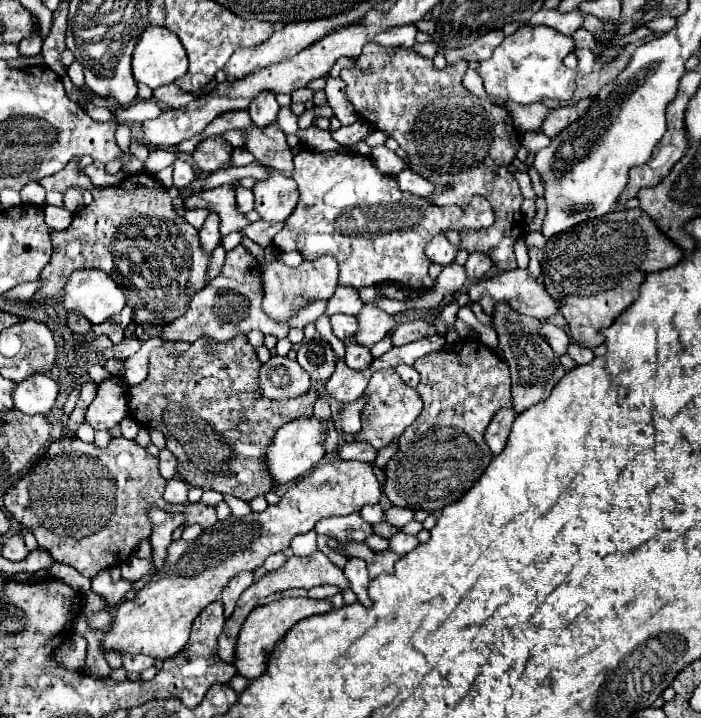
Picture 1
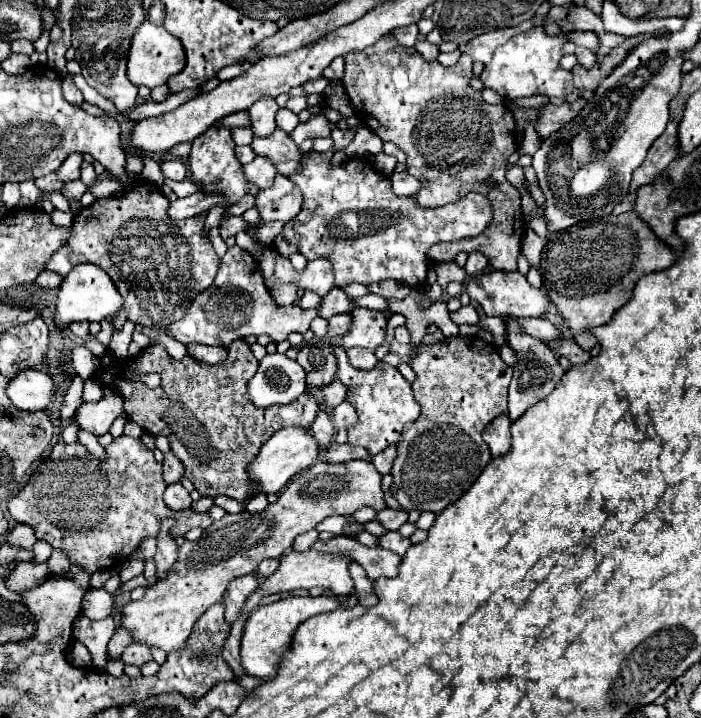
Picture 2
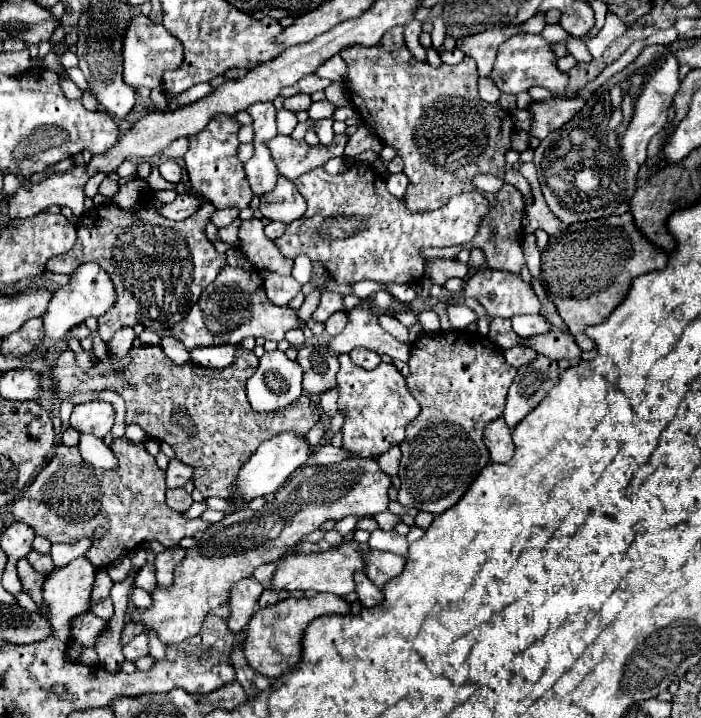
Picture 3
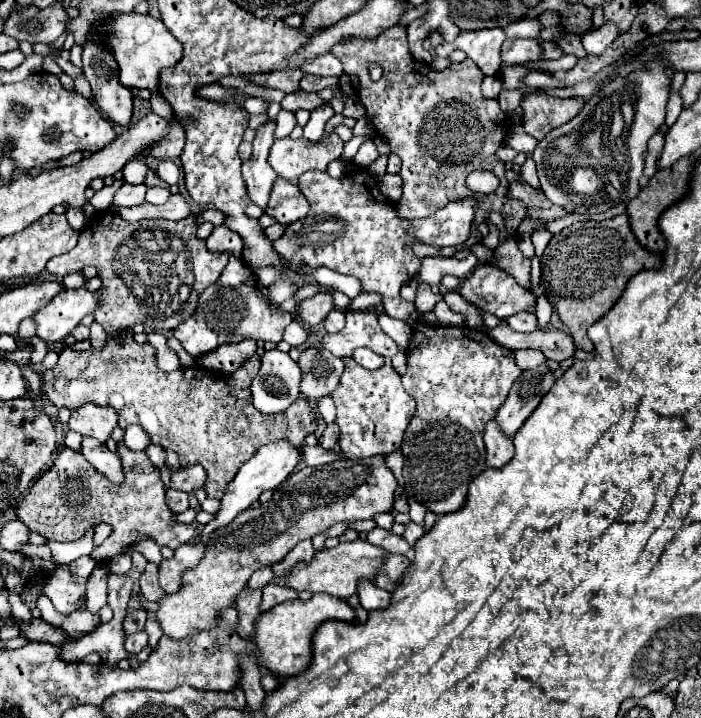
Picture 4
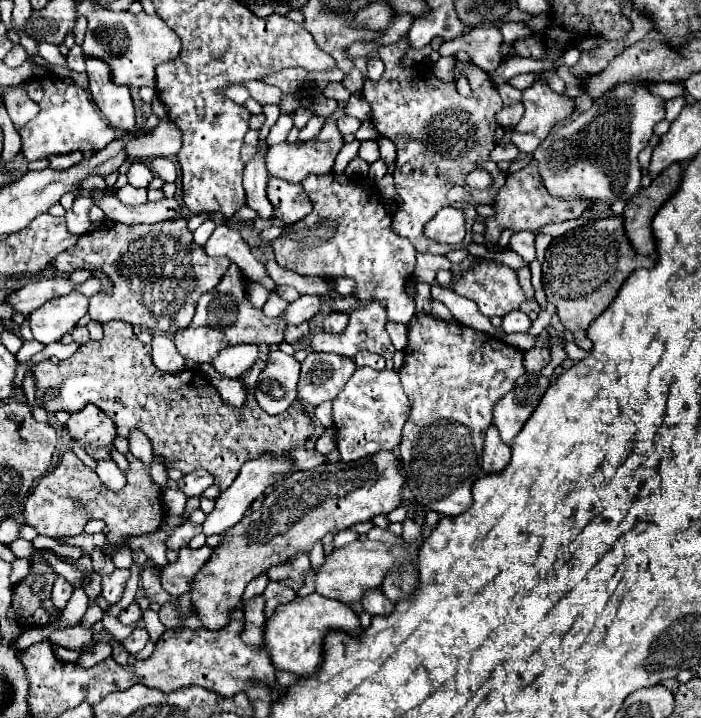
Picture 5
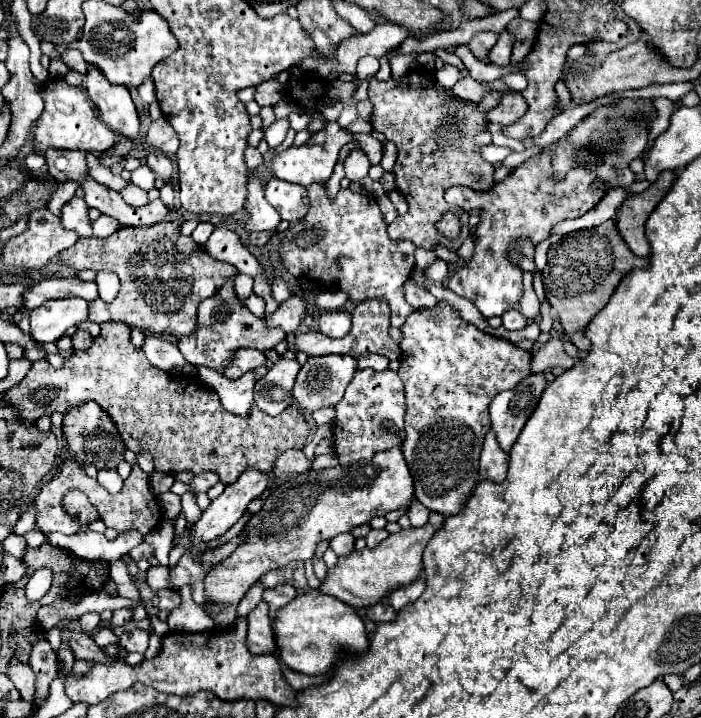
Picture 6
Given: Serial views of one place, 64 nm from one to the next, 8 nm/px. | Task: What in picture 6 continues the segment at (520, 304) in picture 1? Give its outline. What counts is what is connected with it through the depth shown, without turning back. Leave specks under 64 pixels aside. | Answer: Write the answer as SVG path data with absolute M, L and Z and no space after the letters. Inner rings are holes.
M576 148L574 160L576 164L572 166L572 170L560 180L556 180L556 174L552 170L552 158L532 156L486 192L478 192L466 186L452 186L446 192L446 202L454 204L456 208L480 210L474 256L468 264L458 266L456 272L450 274L448 288L458 296L468 298L484 318L502 316L506 310L512 308L514 302L520 300L522 268L518 268L508 258L508 252L520 254L516 240L528 238L536 246L552 236L552 228L556 224L586 214L604 198L604 188L594 190L594 182L598 180L598 176L588 168L590 150Z

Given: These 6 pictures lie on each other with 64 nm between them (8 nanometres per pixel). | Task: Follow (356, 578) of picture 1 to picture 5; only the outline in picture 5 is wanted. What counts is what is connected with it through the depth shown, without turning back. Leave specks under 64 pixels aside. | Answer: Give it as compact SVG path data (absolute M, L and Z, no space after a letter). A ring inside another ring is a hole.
M368 592L368 596L362 600L362 606L370 616L388 616L394 610L394 604L388 602L382 592Z

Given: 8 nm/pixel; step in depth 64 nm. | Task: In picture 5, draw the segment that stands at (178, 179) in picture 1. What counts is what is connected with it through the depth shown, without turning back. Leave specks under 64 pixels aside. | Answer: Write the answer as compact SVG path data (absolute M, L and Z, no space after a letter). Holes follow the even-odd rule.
M154 158L152 162L152 170L156 176L160 176L164 182L174 182L176 176L178 176L178 170L176 170L176 164L168 158Z

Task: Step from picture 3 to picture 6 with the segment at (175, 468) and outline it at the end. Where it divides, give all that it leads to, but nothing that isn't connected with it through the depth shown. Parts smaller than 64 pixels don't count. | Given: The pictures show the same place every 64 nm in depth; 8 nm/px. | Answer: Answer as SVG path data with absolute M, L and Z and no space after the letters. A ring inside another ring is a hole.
M202 472L202 474L198 474L192 482L190 482L190 486L192 486L192 492L194 494L198 494L198 492L208 492L214 484L218 484L218 474L216 472Z

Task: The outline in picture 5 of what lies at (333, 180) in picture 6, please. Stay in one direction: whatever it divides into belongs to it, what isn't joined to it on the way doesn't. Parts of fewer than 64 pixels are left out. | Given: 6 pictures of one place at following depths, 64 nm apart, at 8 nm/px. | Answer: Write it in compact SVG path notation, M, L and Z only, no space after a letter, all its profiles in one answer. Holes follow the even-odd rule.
M354 140L354 142L346 142L344 148L338 152L336 156L336 164L334 164L334 174L340 176L344 174L344 168L348 166L348 162L358 154L358 148L360 148L360 140Z

